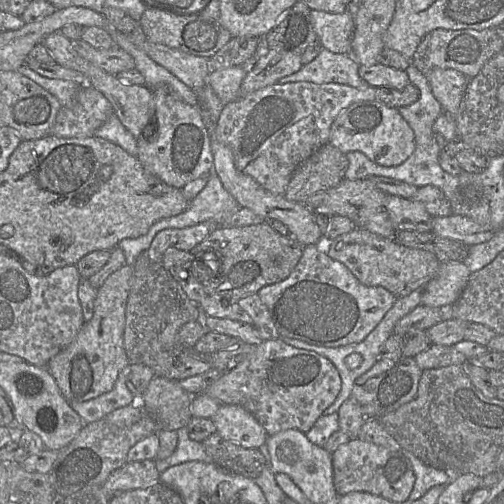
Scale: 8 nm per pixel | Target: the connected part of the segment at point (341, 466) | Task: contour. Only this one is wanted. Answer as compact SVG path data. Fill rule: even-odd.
M351 438L332 453L333 484L338 495L367 492L395 503L405 502L415 482L410 461L399 451Z

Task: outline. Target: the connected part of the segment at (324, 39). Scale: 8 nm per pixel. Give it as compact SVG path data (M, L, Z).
M311 10L310 18L322 48L333 53L351 54L351 40L354 31L352 13Z

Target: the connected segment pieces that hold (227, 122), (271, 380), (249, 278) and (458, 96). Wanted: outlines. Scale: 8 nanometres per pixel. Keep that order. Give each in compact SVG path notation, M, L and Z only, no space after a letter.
M289 82L273 84L238 97L224 105L214 129L214 138L232 151L236 168L253 178L265 190L284 196L290 179L306 159L329 143L330 128L336 117L351 104L376 100L377 88L357 89L339 83Z
M281 337L263 341L246 359L210 385L205 394L221 405L240 405L262 425L268 436L287 429L308 432L337 398L341 378L326 357L286 344Z
M264 220L242 227L219 226L190 251L197 259L200 257L202 260L206 252L214 252L220 259L219 274L199 271L197 263L191 266L190 273L204 285L207 296L237 303L239 299L255 294L265 286L285 280L298 264L303 248L291 235L278 233Z
M436 68L428 75L428 82L443 111L454 118L463 101L469 80L463 73L454 69Z

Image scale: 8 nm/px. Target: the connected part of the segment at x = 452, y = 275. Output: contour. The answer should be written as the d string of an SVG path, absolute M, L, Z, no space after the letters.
M441 262L437 274L423 287L421 305L453 305L470 276L471 271L464 262Z

